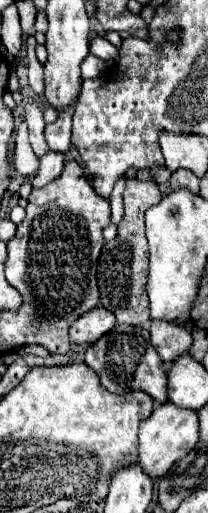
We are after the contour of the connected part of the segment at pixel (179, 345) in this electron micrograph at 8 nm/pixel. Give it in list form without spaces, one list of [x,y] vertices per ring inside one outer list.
[[[152,320],[150,322],[150,342],[154,350],[160,354],[164,364],[170,364],[176,356],[182,356],[188,352],[192,344],[192,336],[182,326],[164,322],[164,320]]]

